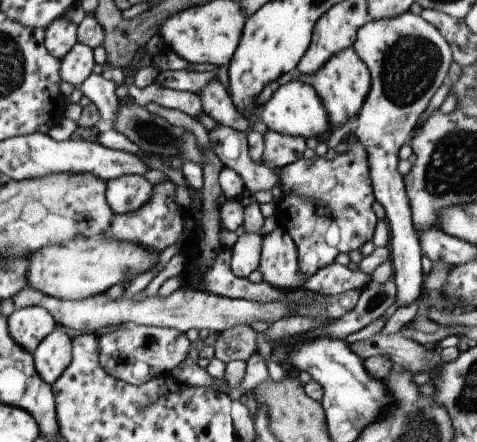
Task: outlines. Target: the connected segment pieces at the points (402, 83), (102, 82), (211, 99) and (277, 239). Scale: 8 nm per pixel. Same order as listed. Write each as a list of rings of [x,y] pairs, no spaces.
[[[408,10],[390,19],[369,20],[358,28],[352,47],[370,74],[370,87],[357,111],[354,133],[366,152],[374,200],[383,207],[385,224],[390,232],[387,247],[392,266],[391,277],[396,286],[394,302],[398,307],[405,307],[422,292],[423,272],[419,261],[422,250],[412,227],[404,182],[396,169],[397,151],[408,142],[419,114],[425,110],[435,90],[447,79],[452,52],[434,26],[423,20],[420,14]]]
[[[91,73],[75,88],[81,90],[82,94],[87,96],[96,106],[98,115],[103,122],[112,124],[120,107],[120,104],[118,103],[119,100],[113,93],[113,82],[105,80],[100,74]]]
[[[217,76],[195,94],[199,97],[202,111],[217,125],[225,125],[244,133],[249,132],[249,120],[234,110],[227,89],[221,85]]]
[[[277,228],[273,232],[262,236],[257,270],[261,274],[262,281],[276,289],[299,289],[306,279],[298,269],[294,242],[281,228]]]

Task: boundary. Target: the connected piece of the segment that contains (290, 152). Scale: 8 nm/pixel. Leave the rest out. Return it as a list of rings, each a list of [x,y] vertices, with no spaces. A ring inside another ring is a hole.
[[[267,131],[262,134],[263,151],[259,162],[269,170],[281,168],[302,159],[305,150],[305,140],[302,136],[279,134]]]

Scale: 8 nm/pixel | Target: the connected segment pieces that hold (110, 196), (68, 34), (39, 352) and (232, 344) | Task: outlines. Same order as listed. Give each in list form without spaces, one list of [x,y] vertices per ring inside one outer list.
[[[125,175],[105,182],[105,198],[115,215],[135,212],[148,203],[152,184],[141,175]]]
[[[57,17],[44,28],[45,50],[57,60],[61,60],[77,42],[76,25],[64,17]]]
[[[53,329],[32,352],[37,374],[46,383],[53,384],[70,363],[72,342],[67,335]]]
[[[233,325],[221,332],[217,333],[216,341],[214,343],[214,357],[221,360],[223,364],[227,364],[232,360],[246,361],[257,348],[256,332],[249,325]]]

